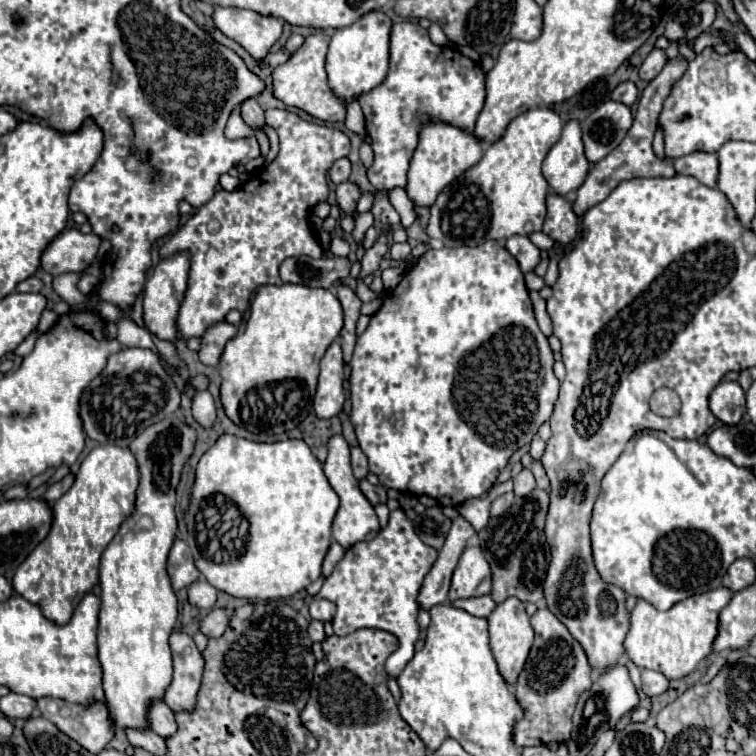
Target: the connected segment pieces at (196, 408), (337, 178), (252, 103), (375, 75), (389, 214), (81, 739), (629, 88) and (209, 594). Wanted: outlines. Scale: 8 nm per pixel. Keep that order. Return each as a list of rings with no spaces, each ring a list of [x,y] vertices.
[[[198,391],[192,399],[192,415],[198,421],[200,427],[212,427],[216,419],[216,407],[214,399],[208,391]]]
[[[342,157],[340,161],[336,161],[336,163],[332,165],[332,169],[330,169],[328,175],[330,175],[330,179],[332,179],[334,185],[348,181],[348,177],[350,177],[350,161],[348,161],[346,157]]]
[[[248,99],[242,107],[240,107],[242,119],[246,121],[246,125],[250,125],[254,131],[262,131],[266,127],[266,119],[264,119],[264,109],[258,105],[256,99]]]
[[[372,11],[354,25],[334,31],[326,55],[326,73],[328,73],[328,85],[340,101],[350,103],[360,95],[372,91],[386,79],[390,27],[392,21],[382,11]]]
[[[380,195],[372,207],[372,215],[374,215],[374,227],[382,233],[384,227],[390,224],[392,225],[393,234],[398,237],[398,242],[406,242],[408,236],[406,231],[403,230],[401,226],[400,216],[397,213],[396,209],[390,205],[388,197],[386,195]]]
[[[40,697],[36,707],[40,709],[42,717],[50,719],[62,733],[90,753],[100,753],[114,737],[114,725],[110,723],[104,701],[98,701],[92,707],[82,707],[64,699]]]
[[[624,81],[612,91],[612,99],[620,101],[620,103],[624,103],[628,107],[636,101],[636,97],[638,97],[638,89],[636,89],[636,85],[632,81]]]
[[[198,579],[188,587],[188,601],[198,609],[212,609],[216,599],[218,599],[218,591],[206,579]]]

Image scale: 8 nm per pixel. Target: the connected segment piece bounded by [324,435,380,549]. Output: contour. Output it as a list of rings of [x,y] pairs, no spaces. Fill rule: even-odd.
[[[332,435],[328,439],[328,459],[324,463],[324,473],[326,473],[332,489],[340,497],[340,509],[338,509],[338,513],[334,517],[334,525],[332,525],[334,539],[342,547],[348,549],[360,541],[370,541],[372,537],[376,537],[376,533],[380,531],[378,517],[374,513],[374,507],[370,505],[370,501],[362,495],[362,491],[358,487],[358,479],[354,477],[352,467],[350,467],[350,445],[346,443],[346,439],[342,435]]]

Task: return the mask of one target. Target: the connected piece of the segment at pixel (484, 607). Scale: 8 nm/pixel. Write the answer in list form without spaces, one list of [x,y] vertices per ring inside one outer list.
[[[482,595],[482,597],[472,597],[472,599],[458,599],[452,603],[452,607],[464,609],[474,617],[488,617],[492,609],[496,607],[496,603],[492,601],[490,595]]]

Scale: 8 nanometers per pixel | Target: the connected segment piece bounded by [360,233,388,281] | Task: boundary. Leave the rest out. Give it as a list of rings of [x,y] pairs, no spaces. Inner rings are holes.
[[[382,233],[382,235],[376,239],[376,243],[364,253],[364,257],[362,257],[362,261],[360,261],[360,263],[362,263],[360,281],[362,281],[366,275],[372,275],[372,273],[378,271],[380,261],[382,261],[386,249],[388,249],[388,245],[386,245],[386,233]]]

